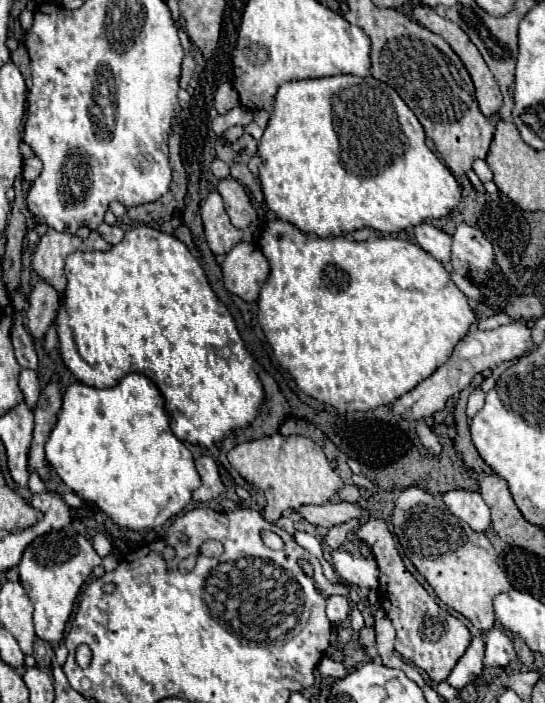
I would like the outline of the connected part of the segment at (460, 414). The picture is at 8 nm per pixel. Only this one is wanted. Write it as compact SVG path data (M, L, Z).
M476 375L476 377L472 379L472 383L460 393L460 399L458 399L456 409L454 409L454 417L456 417L456 423L458 423L458 435L456 435L454 445L456 445L456 449L460 451L462 461L464 461L470 469L482 471L482 473L490 473L492 469L490 469L490 467L486 465L486 461L478 455L478 451L476 451L472 439L470 439L470 427L468 427L468 417L466 417L466 401L468 401L470 393L472 393L476 387L480 387L482 381L484 381L484 377L482 377L482 375Z

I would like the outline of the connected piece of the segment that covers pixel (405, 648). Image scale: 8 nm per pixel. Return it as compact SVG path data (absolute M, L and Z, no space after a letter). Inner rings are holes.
M370 519L362 527L358 527L356 537L372 549L372 555L380 569L380 587L378 597L392 619L396 629L396 651L406 659L412 661L416 667L424 669L434 683L446 681L458 659L464 655L466 647L472 641L468 627L448 611L440 609L440 605L428 595L428 591L412 577L412 573L402 563L394 537L382 519Z

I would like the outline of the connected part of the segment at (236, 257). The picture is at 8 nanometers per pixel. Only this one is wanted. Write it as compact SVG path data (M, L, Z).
M238 243L222 263L224 285L230 293L252 303L268 279L270 265L254 243Z

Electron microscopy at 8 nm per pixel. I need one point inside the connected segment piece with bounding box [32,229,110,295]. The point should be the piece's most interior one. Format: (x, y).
(48, 261)

